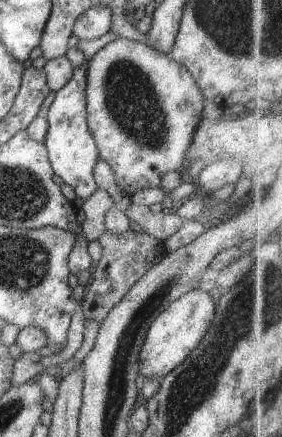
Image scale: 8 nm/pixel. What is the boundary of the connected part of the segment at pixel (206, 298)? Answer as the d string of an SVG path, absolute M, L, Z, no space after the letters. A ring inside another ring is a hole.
M194 289L163 309L147 329L139 353L139 379L142 376L164 377L186 360L210 329L216 304L209 291Z

